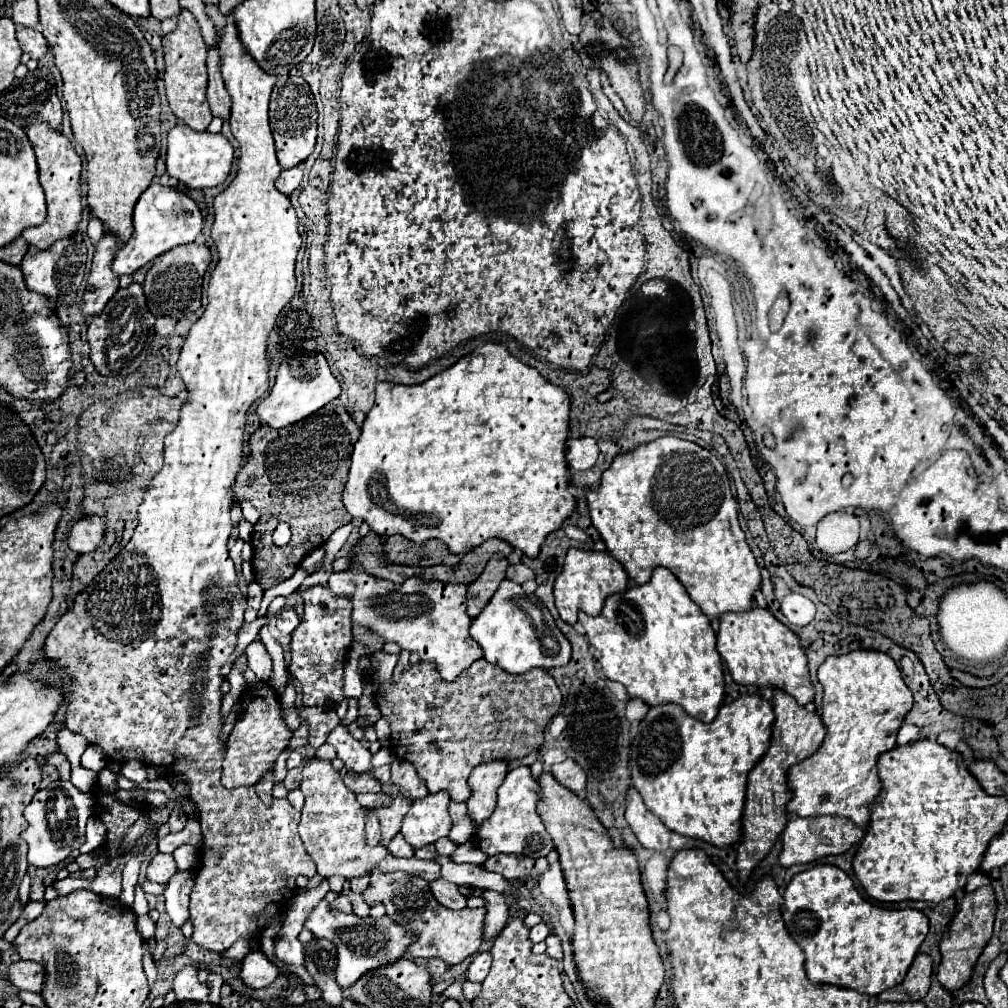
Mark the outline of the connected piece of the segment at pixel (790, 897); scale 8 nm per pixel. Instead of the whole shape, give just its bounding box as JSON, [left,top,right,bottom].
[780,865,928,997]

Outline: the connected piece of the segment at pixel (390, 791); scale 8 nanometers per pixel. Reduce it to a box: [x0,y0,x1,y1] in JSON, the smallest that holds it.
[366,781,412,847]

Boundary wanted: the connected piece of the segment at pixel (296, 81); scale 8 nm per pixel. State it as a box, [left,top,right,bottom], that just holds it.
[270,77,316,169]

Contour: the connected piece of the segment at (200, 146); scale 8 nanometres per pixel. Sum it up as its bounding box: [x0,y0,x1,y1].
[166,123,234,189]

